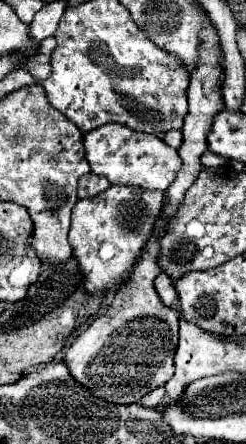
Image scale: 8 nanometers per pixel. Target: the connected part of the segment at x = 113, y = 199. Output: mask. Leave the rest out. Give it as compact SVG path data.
M109 186L105 192L93 198L79 200L71 214L69 242L73 246L73 256L85 274L85 290L89 294L105 290L115 292L115 288L129 278L129 272L139 258L143 246L153 234L153 228L161 216L163 192L143 190L135 186Z

